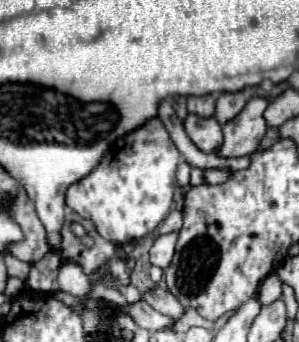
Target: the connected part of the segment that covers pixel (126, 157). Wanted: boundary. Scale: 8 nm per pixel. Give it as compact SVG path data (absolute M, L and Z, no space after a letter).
M153 117L147 123L143 123L143 127L137 127L135 131L117 139L93 171L67 189L65 205L77 211L83 219L93 221L95 229L99 231L99 235L103 235L103 239L111 239L111 243L115 245L131 243L151 233L167 217L173 203L177 163L179 163L177 147L171 143L171 137L163 123L157 117Z

